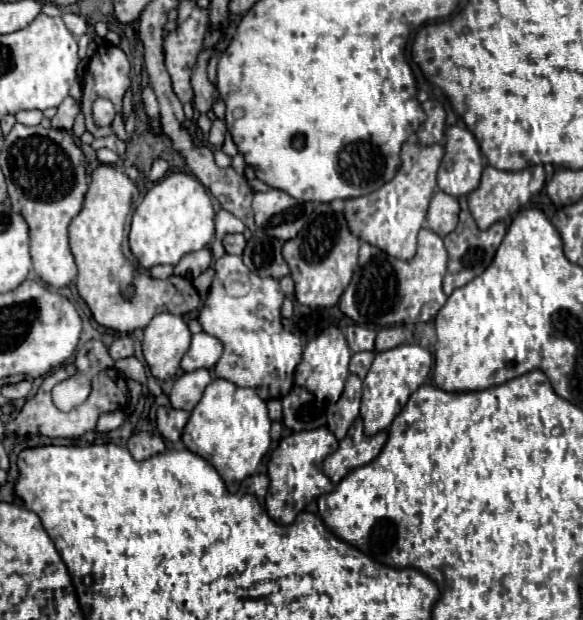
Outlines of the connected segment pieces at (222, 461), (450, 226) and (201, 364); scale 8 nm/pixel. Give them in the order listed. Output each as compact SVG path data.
M212 380L202 400L192 410L184 430L182 444L210 462L224 484L234 488L246 476L254 474L264 454L270 450L270 418L266 402L252 388L240 388L228 380Z
M438 190L438 192L432 196L430 206L428 206L428 214L426 214L428 228L434 230L438 236L450 234L450 232L456 228L458 212L460 212L458 200L456 200L454 196L444 194L444 192Z
M206 332L192 334L192 344L184 358L180 360L180 368L184 372L194 372L200 368L214 368L218 358L222 356L222 342L216 336L210 336Z

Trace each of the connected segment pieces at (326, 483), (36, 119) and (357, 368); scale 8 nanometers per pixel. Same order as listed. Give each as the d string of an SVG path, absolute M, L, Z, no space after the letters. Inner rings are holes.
M324 426L316 430L292 432L290 436L280 440L278 448L270 454L268 460L270 486L266 494L266 510L276 524L292 524L296 514L302 512L308 502L334 490L334 484L322 472L322 462L328 454L336 450L336 446L338 446L336 436Z
M22 110L16 114L16 120L24 126L38 126L42 120L42 112L40 110Z
M354 352L350 358L350 372L358 378L364 378L372 366L374 352Z

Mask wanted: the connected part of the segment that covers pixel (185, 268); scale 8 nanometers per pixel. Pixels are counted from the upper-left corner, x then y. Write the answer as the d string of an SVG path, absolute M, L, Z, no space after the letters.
M202 248L198 252L190 252L186 254L174 268L174 274L184 276L188 280L198 278L204 270L208 270L212 266L212 252L208 248Z

